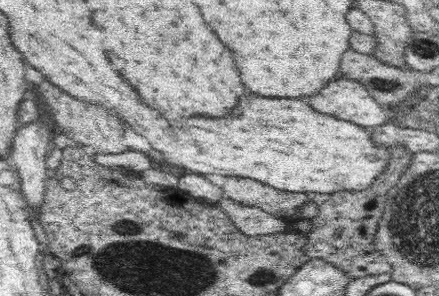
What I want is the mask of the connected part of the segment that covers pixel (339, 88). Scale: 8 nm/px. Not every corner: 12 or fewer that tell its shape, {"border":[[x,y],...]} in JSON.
{"border":[[331,81],[307,103],[371,129],[386,108],[359,81]]}

